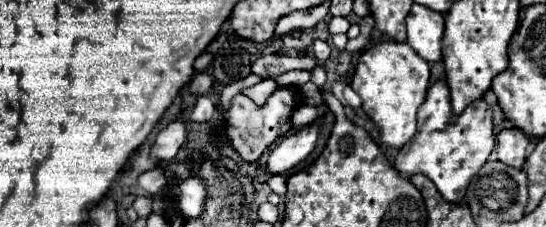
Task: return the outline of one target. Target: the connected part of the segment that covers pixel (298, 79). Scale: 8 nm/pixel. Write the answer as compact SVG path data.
M294 69L294 71L286 71L280 77L274 77L276 83L280 83L280 87L288 87L288 85L304 85L310 81L310 71L302 71L302 69Z

